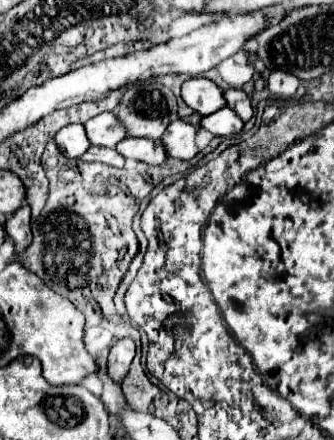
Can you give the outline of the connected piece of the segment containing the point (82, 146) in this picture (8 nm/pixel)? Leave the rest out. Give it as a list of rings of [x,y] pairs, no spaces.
[[[69,124],[69,126],[61,128],[57,132],[55,140],[57,140],[61,152],[65,152],[65,156],[71,156],[71,158],[79,158],[91,146],[83,124]]]

